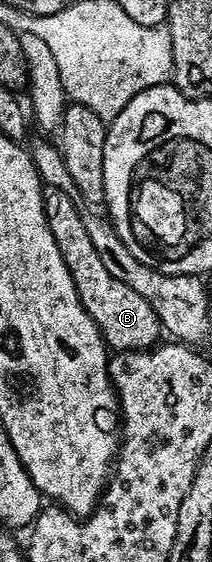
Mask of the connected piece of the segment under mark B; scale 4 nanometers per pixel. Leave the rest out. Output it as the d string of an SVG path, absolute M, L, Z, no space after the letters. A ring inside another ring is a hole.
M45 186L42 190L42 205L48 214L50 233L54 233L54 245L58 245L62 261L66 261L66 269L74 281L80 303L100 330L105 344L116 353L147 351L157 346L162 339L162 326L157 313L141 294L134 293L133 289L118 281L102 265L101 258L82 225L82 211L78 203L60 189Z

